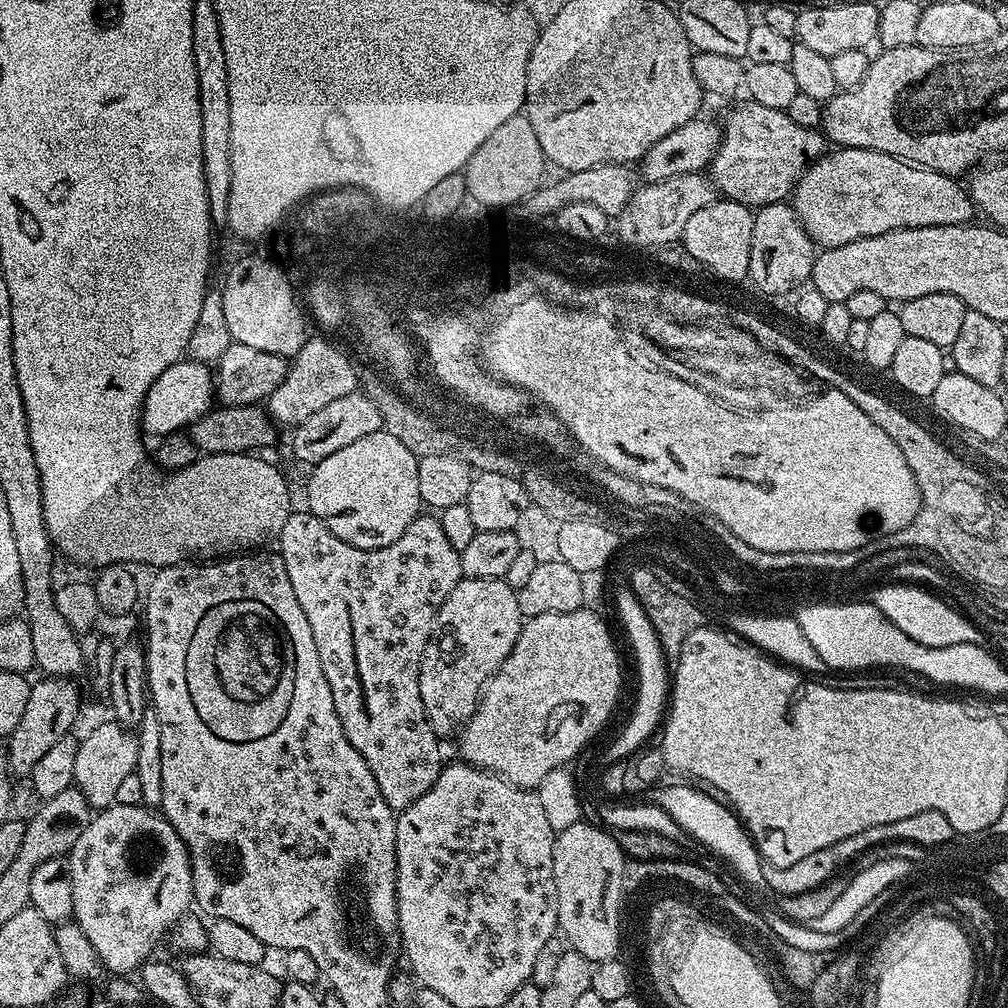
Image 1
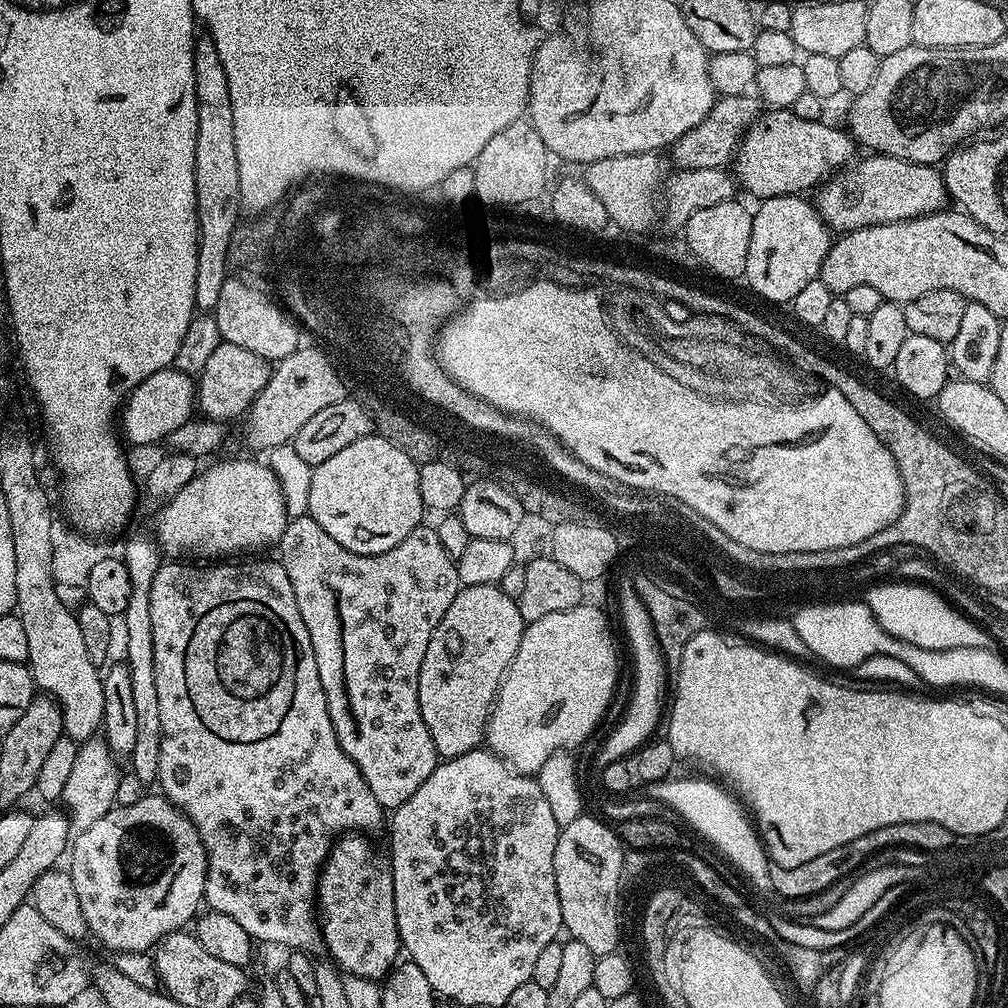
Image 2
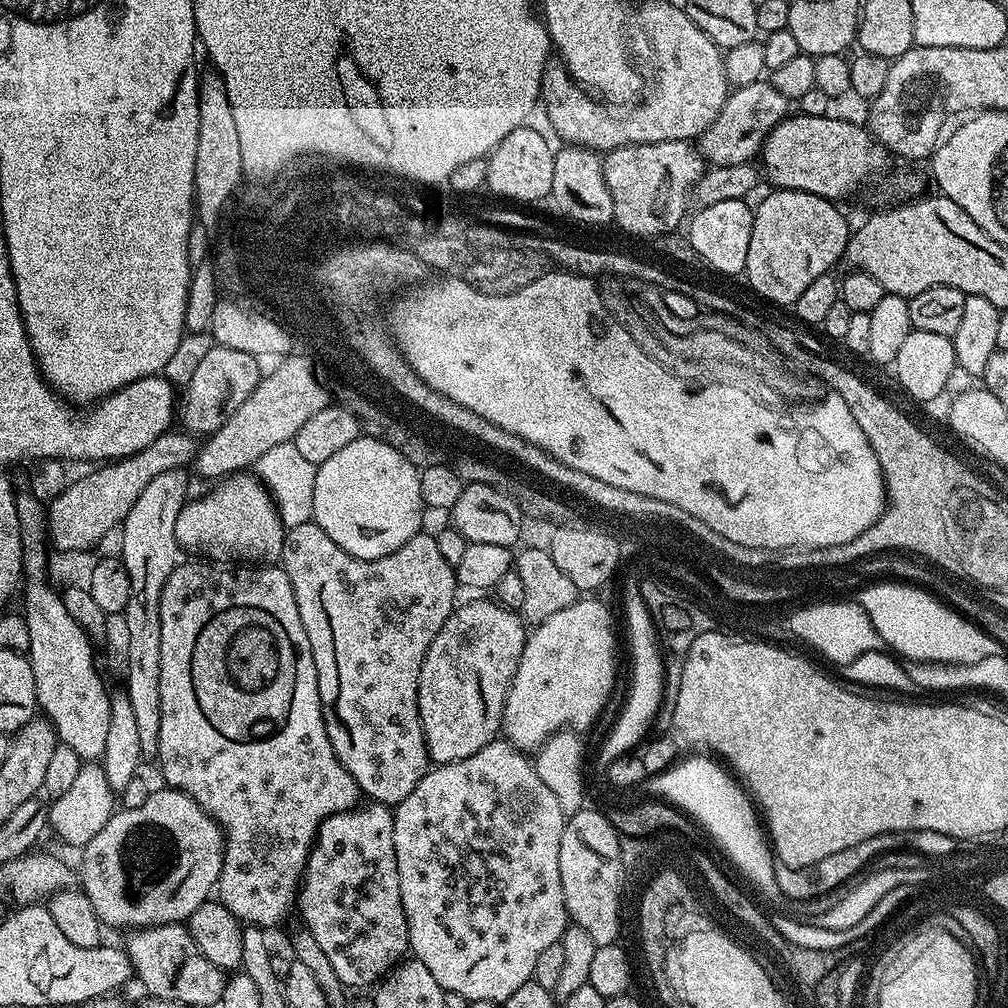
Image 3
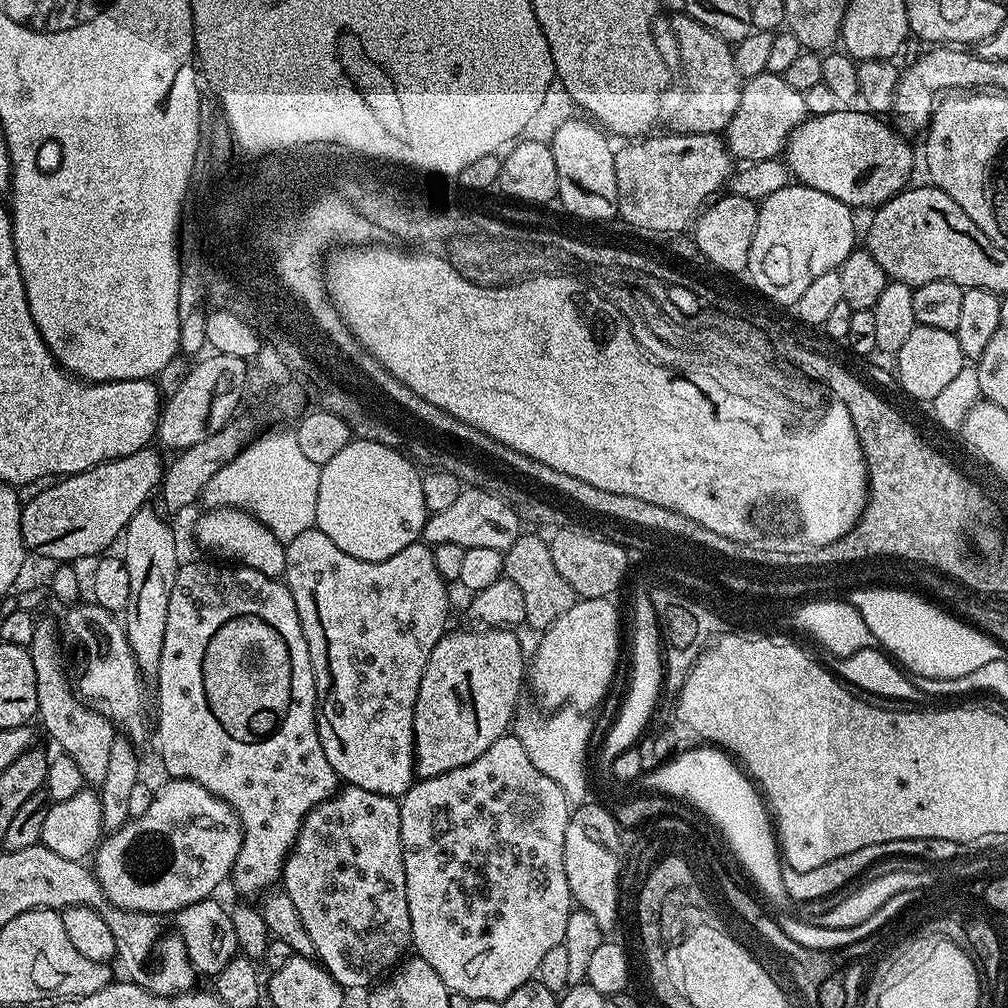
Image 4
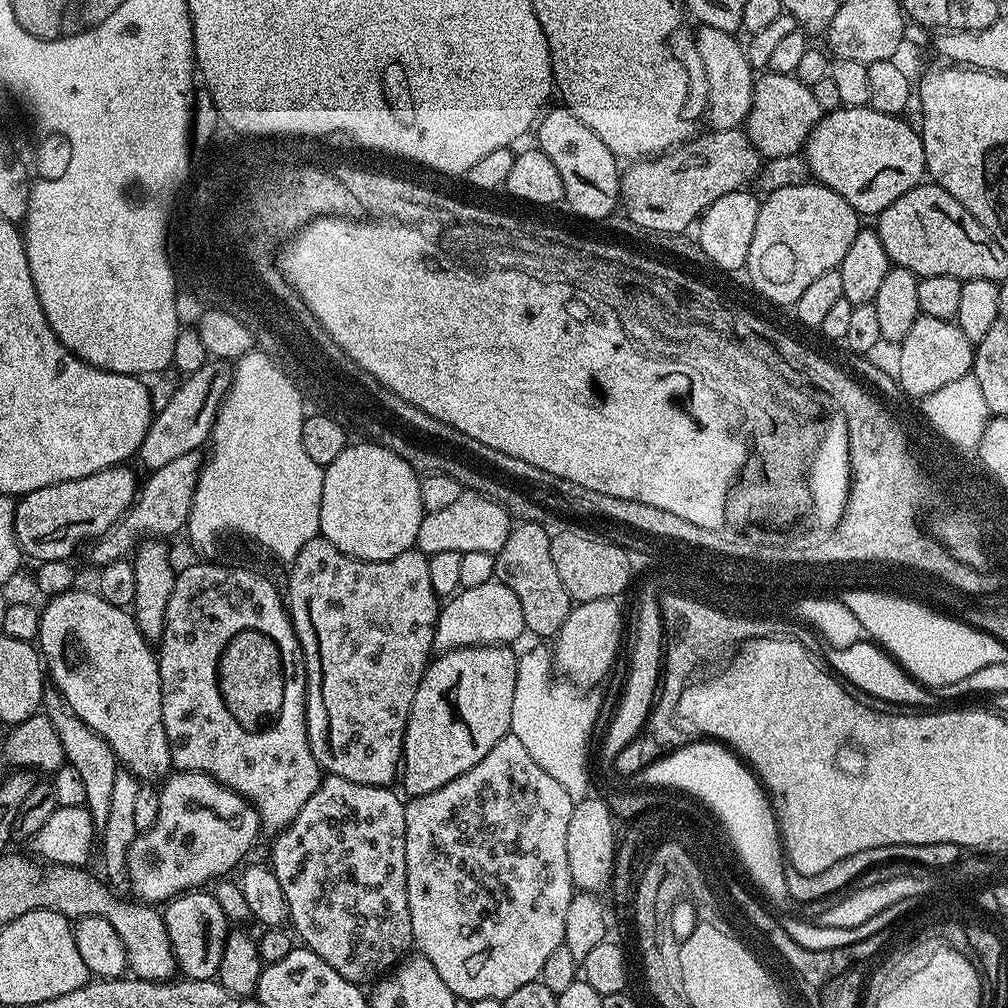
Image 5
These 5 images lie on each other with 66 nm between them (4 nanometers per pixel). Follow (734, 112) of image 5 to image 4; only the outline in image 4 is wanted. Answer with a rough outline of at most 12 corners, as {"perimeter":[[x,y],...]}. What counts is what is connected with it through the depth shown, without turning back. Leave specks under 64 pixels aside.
{"perimeter":[[672,20],[688,93],[680,132],[723,133],[742,77],[729,41]]}

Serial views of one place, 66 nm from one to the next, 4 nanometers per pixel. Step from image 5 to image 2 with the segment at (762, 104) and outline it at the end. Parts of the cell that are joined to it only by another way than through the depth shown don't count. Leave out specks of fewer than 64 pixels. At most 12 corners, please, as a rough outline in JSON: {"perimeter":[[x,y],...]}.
{"perimeter":[[755,95],[720,96],[670,146],[677,169],[733,163],[761,115]]}

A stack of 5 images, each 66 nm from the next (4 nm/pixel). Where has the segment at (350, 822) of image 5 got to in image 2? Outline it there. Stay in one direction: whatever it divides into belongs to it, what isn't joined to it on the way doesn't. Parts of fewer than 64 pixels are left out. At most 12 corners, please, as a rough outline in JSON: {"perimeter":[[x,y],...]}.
{"perimeter":[[345,834],[320,870],[322,944],[380,982],[402,945],[392,869]]}

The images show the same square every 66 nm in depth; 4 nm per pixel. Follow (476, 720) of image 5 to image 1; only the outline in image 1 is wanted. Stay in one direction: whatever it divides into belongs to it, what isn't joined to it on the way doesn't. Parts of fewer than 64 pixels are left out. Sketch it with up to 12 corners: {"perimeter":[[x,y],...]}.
{"perimeter":[[494,576],[446,594],[422,658],[430,726],[455,737],[522,627]]}

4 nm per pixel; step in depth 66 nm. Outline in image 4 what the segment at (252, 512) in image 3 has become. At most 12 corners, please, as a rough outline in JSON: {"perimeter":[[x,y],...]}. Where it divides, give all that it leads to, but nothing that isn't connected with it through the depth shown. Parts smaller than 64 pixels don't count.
{"perimeter":[[213,508],[196,540],[220,562],[283,577],[285,541],[240,508]]}

